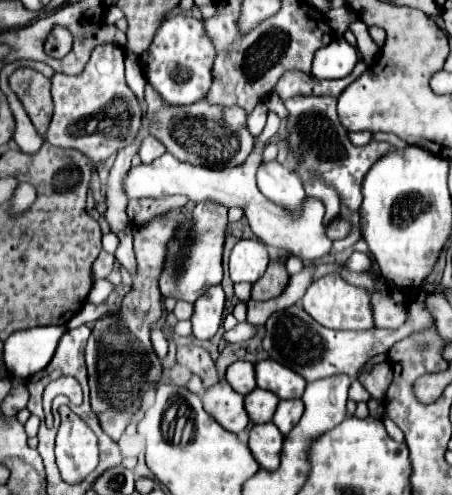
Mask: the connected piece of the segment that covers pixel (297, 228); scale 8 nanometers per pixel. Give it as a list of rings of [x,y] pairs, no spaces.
[[[269,112],[267,126],[261,132],[259,142],[257,142],[257,150],[237,168],[229,168],[229,170],[197,168],[193,164],[179,162],[169,152],[165,152],[161,158],[153,160],[151,164],[139,164],[139,166],[131,168],[127,172],[127,176],[123,178],[123,194],[127,196],[127,200],[135,200],[135,198],[143,198],[143,196],[163,198],[163,196],[171,196],[171,194],[185,194],[193,202],[201,202],[201,200],[209,200],[211,198],[215,202],[225,204],[227,208],[241,206],[245,216],[247,216],[247,220],[249,220],[251,230],[257,234],[257,238],[263,244],[275,246],[275,248],[285,248],[285,250],[289,250],[291,254],[295,254],[295,256],[299,256],[303,260],[315,262],[315,260],[327,256],[329,248],[331,248],[331,240],[325,236],[323,224],[319,220],[315,220],[315,204],[321,204],[321,200],[307,198],[305,200],[305,210],[303,210],[301,218],[293,220],[287,210],[283,210],[277,204],[269,202],[257,190],[257,184],[255,184],[255,172],[257,172],[257,168],[261,164],[261,152],[265,148],[265,142],[271,136],[275,136],[275,132],[279,130],[279,124],[281,124],[279,116],[275,112]]]

